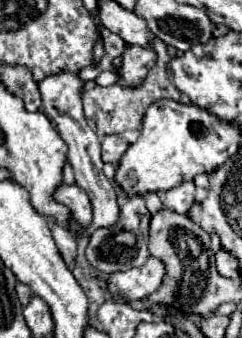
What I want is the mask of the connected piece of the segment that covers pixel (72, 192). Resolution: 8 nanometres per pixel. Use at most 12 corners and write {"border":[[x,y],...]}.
{"border":[[61,185],[55,201],[67,205],[73,217],[89,227],[91,201],[77,185]]}

